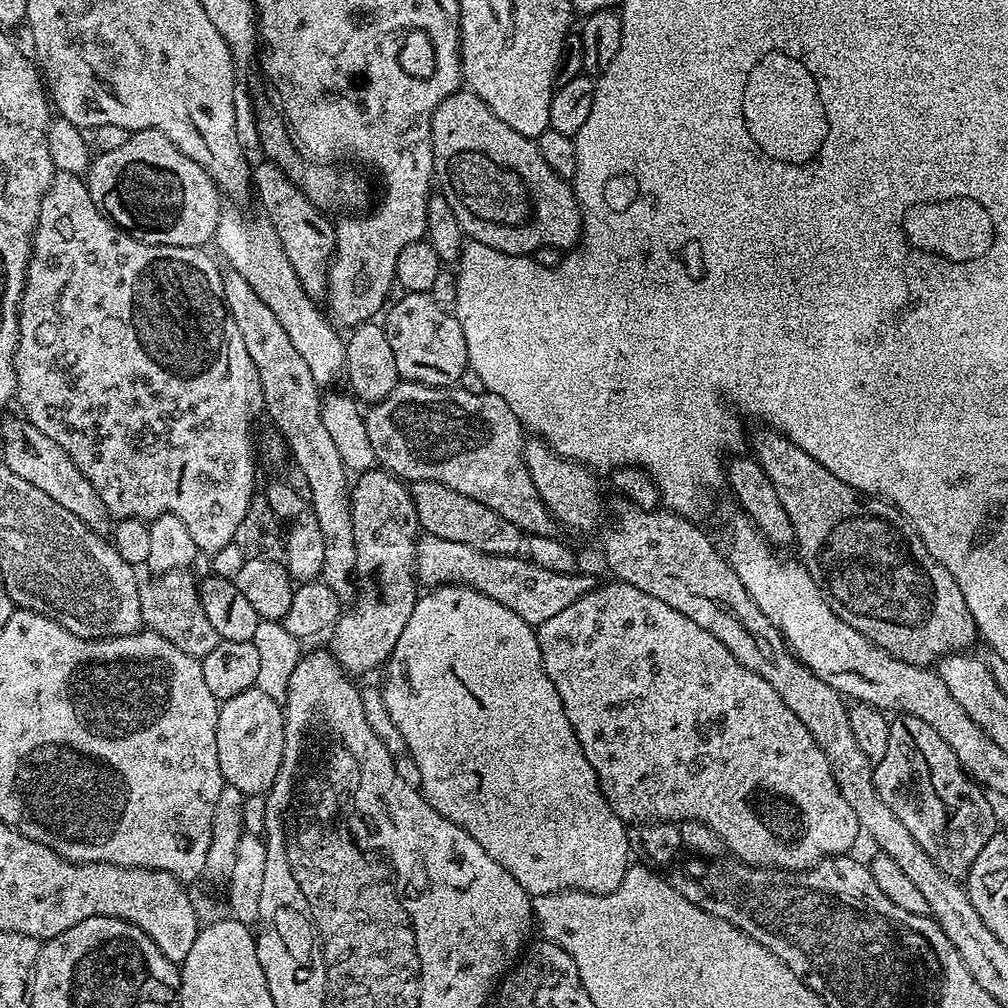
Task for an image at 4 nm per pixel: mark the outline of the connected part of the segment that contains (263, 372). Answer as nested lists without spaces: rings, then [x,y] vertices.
[[[231,270],[225,271],[223,278],[224,305],[228,307],[234,322],[238,322],[242,342],[246,342],[246,350],[258,370],[264,395],[264,412],[276,423],[275,431],[282,437],[290,453],[291,463],[302,468],[311,487],[312,513],[314,518],[318,518],[318,530],[322,530],[325,546],[319,579],[330,586],[334,594],[338,594],[341,605],[351,605],[356,598],[356,547],[350,503],[350,476],[322,422],[321,389],[314,382],[314,374],[310,374],[306,361],[298,355],[298,350],[294,350],[286,329],[270,311],[270,306],[266,306],[266,302],[262,302],[262,298],[250,290],[250,282],[246,282],[242,274]]]

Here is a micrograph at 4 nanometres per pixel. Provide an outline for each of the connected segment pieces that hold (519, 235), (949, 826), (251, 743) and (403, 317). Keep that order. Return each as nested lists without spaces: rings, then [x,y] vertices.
[[[461,90],[450,94],[450,98],[446,98],[440,104],[438,110],[432,115],[432,149],[434,150],[435,183],[446,198],[446,202],[450,202],[450,210],[454,210],[454,214],[460,223],[460,229],[464,231],[468,240],[477,240],[482,242],[482,246],[490,246],[502,254],[510,254],[511,256],[532,256],[536,254],[539,248],[570,250],[576,246],[582,225],[580,222],[580,203],[576,201],[576,193],[571,183],[563,180],[558,174],[554,174],[554,170],[550,170],[550,166],[546,166],[546,160],[542,158],[542,152],[538,150],[533,137],[518,134],[518,130],[506,126],[506,122],[502,122],[502,118],[498,118],[494,114],[494,110],[490,110],[490,106],[486,106],[486,102],[482,102],[482,98],[478,98],[478,94]]]
[[[902,714],[897,715],[889,726],[886,756],[874,764],[872,781],[878,798],[914,834],[914,842],[951,876],[963,877],[974,858],[982,854],[982,846],[998,831],[996,812],[985,789],[964,771],[934,726],[928,727],[928,766],[924,766],[916,744],[912,746],[902,726]]]
[[[258,687],[242,690],[234,698],[220,704],[218,714],[218,766],[227,787],[238,790],[245,798],[264,796],[271,788],[274,778],[278,778],[278,766],[282,766],[282,746],[284,745],[284,710],[281,701],[264,694]]]
[[[404,292],[401,297],[382,316],[382,325],[395,357],[399,379],[431,388],[457,387],[462,374],[469,369],[466,334],[462,334],[458,318],[449,309],[447,312],[435,300],[435,295],[427,292]]]

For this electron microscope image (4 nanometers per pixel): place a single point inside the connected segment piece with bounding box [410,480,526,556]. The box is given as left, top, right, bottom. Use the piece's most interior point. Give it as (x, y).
(442, 512)

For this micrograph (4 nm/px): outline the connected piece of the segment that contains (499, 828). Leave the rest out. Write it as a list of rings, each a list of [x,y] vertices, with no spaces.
[[[442,584],[425,592],[428,593],[417,599],[414,614],[410,614],[410,622],[406,622],[402,638],[398,638],[398,646],[394,646],[388,663],[383,665],[384,684],[380,693],[386,702],[386,712],[402,734],[407,755],[412,756],[418,766],[418,787],[426,802],[430,802],[442,818],[450,818],[454,826],[462,826],[462,830],[466,830],[466,834],[470,834],[470,838],[474,838],[474,842],[478,842],[478,846],[482,846],[482,850],[486,850],[498,866],[510,870],[510,874],[518,878],[520,885],[533,898],[569,890],[590,894],[610,894],[618,890],[630,867],[628,828],[624,821],[616,817],[614,810],[610,810],[598,778],[590,762],[586,762],[586,754],[582,754],[582,746],[570,726],[570,718],[566,718],[562,698],[558,698],[558,690],[554,690],[554,682],[550,682],[542,666],[542,650],[538,646],[536,628],[518,618],[514,610],[502,606],[502,602],[494,602],[494,598],[486,598],[486,594],[461,584]]]

